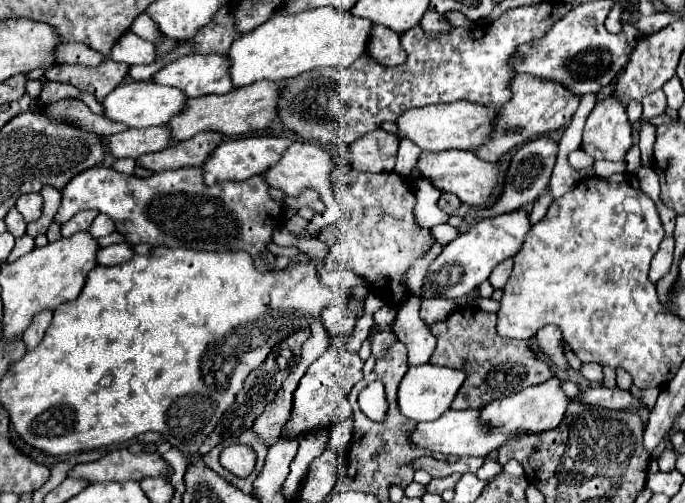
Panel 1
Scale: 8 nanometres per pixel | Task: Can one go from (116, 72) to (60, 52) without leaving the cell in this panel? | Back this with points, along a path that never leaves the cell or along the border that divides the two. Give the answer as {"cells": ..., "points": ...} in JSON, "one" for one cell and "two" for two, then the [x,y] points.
{"cells":"two","points":[[58,64],[64,65],[67,63],[68,65],[98,67],[101,63],[106,63],[111,59]]}

